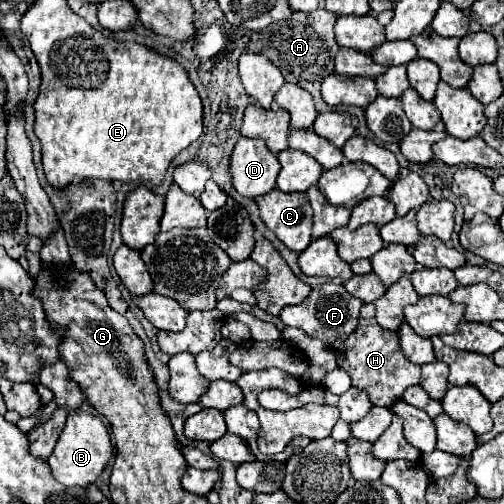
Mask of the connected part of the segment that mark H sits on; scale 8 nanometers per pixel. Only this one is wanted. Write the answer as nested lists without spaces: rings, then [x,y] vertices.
[[[373,304],[361,306],[357,328],[349,334],[345,344],[337,350],[337,366],[351,376],[353,386],[367,392],[371,404],[375,406],[391,406],[395,398],[399,398],[409,386],[415,386],[421,380],[421,366],[409,362],[403,356],[397,332],[383,330],[375,322]]]

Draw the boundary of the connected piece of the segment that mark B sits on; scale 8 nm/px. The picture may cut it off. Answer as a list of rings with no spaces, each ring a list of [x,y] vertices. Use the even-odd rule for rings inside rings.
[[[77,410],[67,416],[65,430],[61,432],[57,446],[47,462],[49,462],[53,478],[57,482],[61,482],[65,486],[87,488],[89,484],[93,484],[101,476],[101,472],[105,470],[111,456],[113,456],[113,446],[111,446],[111,438],[109,438],[105,424],[97,416],[87,414],[83,410]]]

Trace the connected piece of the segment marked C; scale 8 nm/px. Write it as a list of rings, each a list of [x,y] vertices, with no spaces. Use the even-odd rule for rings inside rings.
[[[271,190],[255,198],[261,220],[269,230],[291,250],[303,252],[311,242],[311,224],[313,212],[307,202],[305,192],[285,194],[281,190]]]

